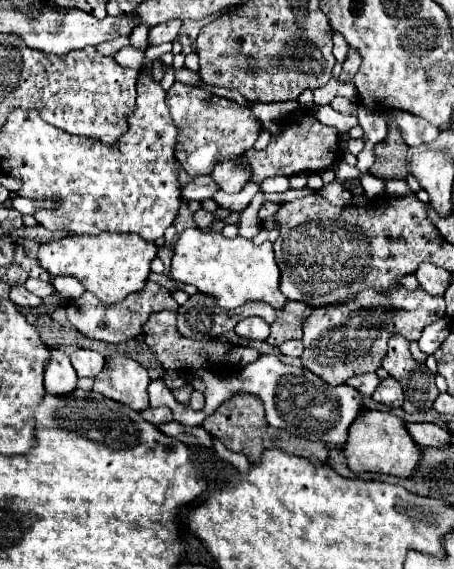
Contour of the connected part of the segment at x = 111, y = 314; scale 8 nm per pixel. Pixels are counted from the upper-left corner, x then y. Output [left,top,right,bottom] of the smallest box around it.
[66,282,178,344]

